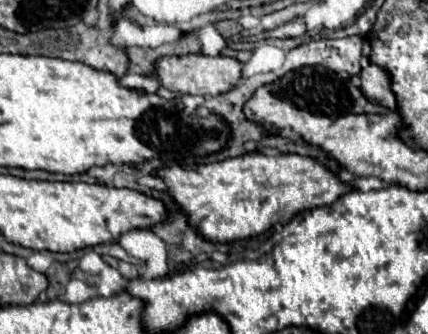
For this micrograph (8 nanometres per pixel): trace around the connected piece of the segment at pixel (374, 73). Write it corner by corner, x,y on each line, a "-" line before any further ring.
364,62
360,80
362,80
362,92
370,102
382,104
390,110
398,110
396,94
390,88
390,76
380,66

